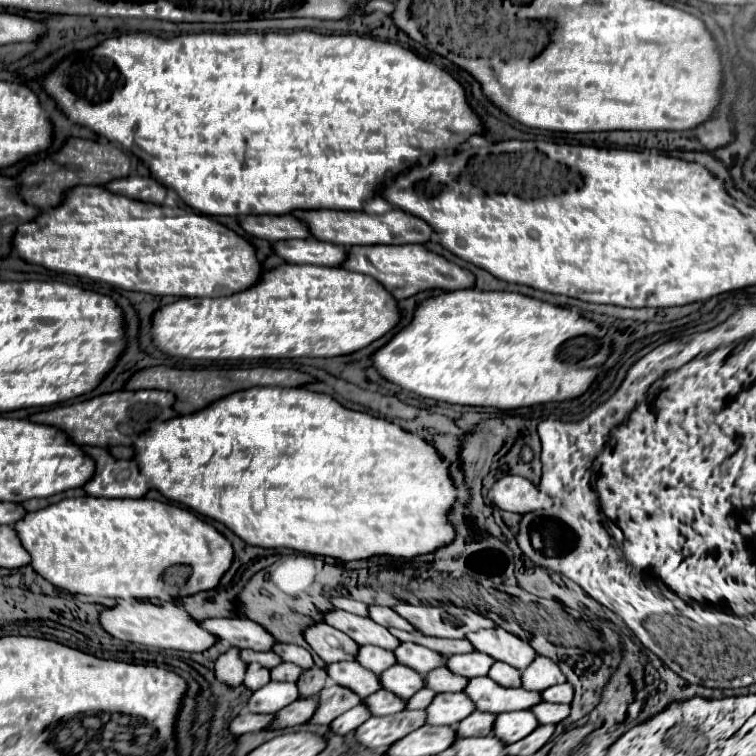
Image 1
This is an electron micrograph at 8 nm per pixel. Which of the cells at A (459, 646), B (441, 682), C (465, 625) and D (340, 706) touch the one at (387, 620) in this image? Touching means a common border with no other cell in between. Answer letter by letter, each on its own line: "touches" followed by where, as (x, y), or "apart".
A: touches (401, 629)
B: apart
C: touches (403, 618)
D: apart

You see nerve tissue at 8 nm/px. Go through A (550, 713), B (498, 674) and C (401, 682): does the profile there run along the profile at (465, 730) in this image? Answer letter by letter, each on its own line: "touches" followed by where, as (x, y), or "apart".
A: apart
B: apart
C: apart

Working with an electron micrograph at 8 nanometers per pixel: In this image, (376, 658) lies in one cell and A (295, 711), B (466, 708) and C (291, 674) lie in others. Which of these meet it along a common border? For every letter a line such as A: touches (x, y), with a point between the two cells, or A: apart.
A: apart
B: apart
C: apart

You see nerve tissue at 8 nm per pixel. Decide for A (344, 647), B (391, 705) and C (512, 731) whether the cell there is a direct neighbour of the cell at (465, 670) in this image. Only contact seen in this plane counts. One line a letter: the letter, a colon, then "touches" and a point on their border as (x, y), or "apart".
A: apart
B: apart
C: apart

